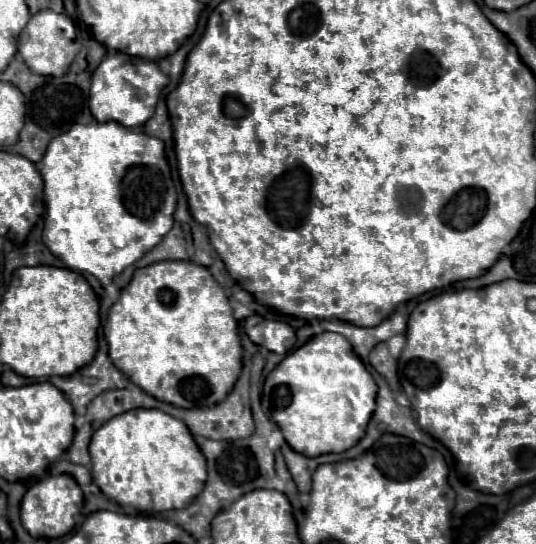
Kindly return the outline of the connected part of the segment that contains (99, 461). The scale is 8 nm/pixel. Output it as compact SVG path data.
M129 410L103 424L89 444L93 482L101 492L123 504L149 512L187 508L203 490L207 464L185 422L161 410Z

